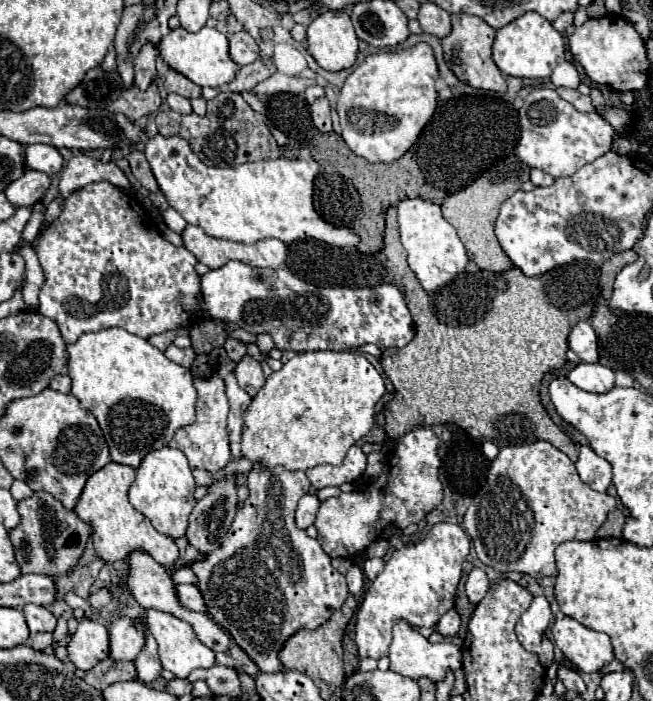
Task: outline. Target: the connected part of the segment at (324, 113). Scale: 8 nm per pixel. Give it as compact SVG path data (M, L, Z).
M318 98L312 106L310 106L310 114L312 114L312 122L320 132L332 132L332 120L330 120L330 104L326 98Z

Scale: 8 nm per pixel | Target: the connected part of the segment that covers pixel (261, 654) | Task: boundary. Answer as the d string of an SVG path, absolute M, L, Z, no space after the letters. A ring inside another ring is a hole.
M282 466L272 470L250 470L246 486L250 488L248 500L238 508L230 530L226 532L218 550L204 554L202 560L190 564L196 574L196 586L206 602L210 618L230 632L234 642L256 662L260 672L284 670L278 654L284 642L298 630L316 630L342 606L348 596L346 578L332 566L332 558L322 550L316 538L300 530L294 522L298 500L310 492L310 480L304 472L290 472Z

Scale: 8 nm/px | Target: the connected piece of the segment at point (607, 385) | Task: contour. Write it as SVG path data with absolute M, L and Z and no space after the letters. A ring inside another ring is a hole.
M580 362L568 374L568 380L576 384L580 390L604 394L614 388L614 372L602 364L584 364Z

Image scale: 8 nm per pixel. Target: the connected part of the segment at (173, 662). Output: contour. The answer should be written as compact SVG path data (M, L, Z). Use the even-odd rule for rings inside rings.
M148 610L146 612L146 626L150 630L150 634L156 638L158 642L158 652L162 658L162 666L166 670L170 670L176 678L186 678L192 670L196 668L210 668L216 662L216 654L200 642L200 638L194 634L192 626L186 620L180 620L168 612L160 612L160 610Z

